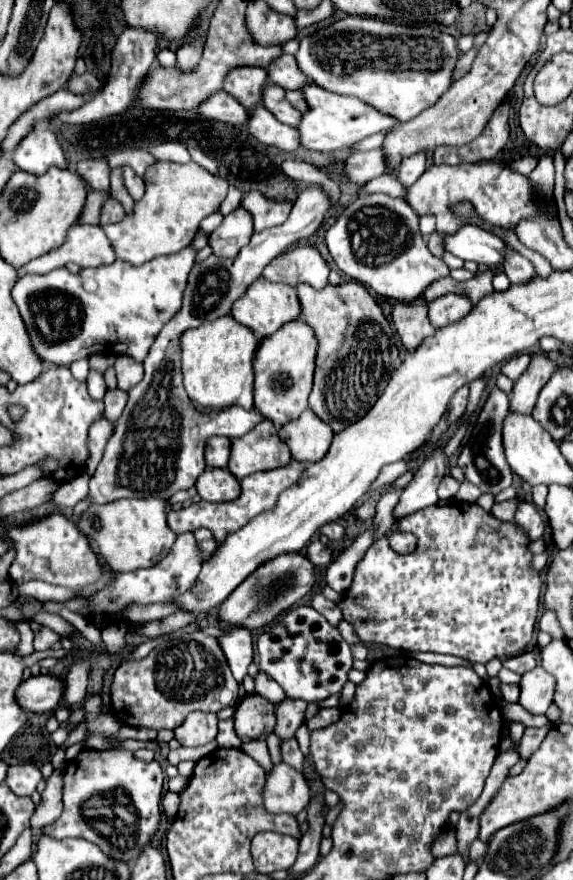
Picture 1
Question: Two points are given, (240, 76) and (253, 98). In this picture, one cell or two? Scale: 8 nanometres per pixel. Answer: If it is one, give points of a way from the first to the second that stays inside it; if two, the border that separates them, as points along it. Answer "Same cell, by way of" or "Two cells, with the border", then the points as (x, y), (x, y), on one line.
Same cell, by way of (241, 91)

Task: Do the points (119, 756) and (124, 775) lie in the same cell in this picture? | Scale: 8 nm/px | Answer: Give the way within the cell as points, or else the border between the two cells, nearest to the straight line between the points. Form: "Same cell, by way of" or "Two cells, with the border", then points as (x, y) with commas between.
Same cell, by way of (119, 766)

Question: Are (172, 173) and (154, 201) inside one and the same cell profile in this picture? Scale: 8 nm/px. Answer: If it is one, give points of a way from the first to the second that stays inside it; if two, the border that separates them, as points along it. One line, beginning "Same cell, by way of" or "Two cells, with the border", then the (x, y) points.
Same cell, by way of (161, 185)

